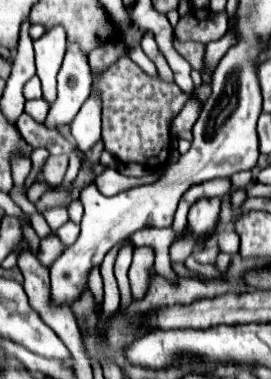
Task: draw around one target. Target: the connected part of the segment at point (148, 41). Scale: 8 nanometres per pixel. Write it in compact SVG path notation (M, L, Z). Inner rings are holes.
M148 31L144 35L140 45L147 56L154 62L160 77L168 82L174 81L173 72L168 66L165 57L159 50L154 35L151 31Z

